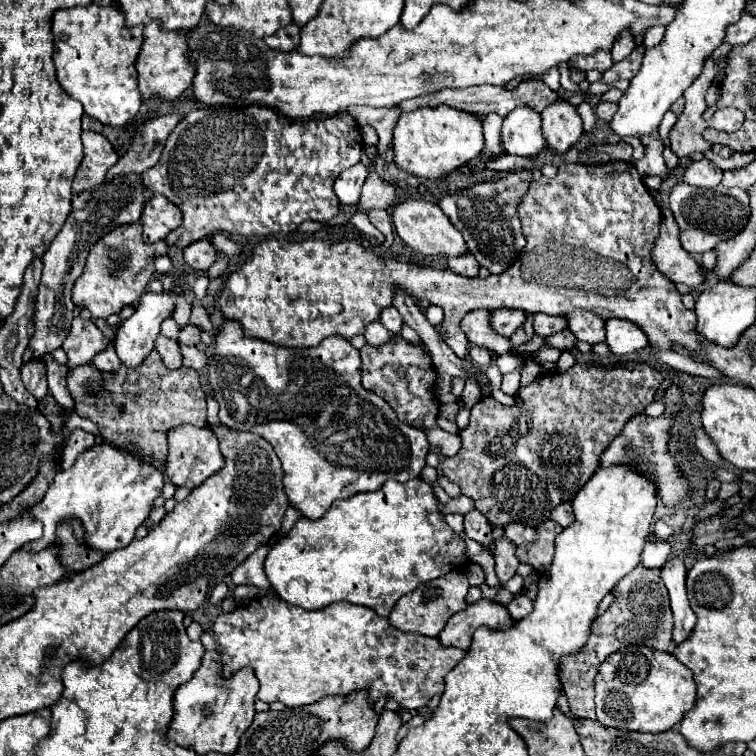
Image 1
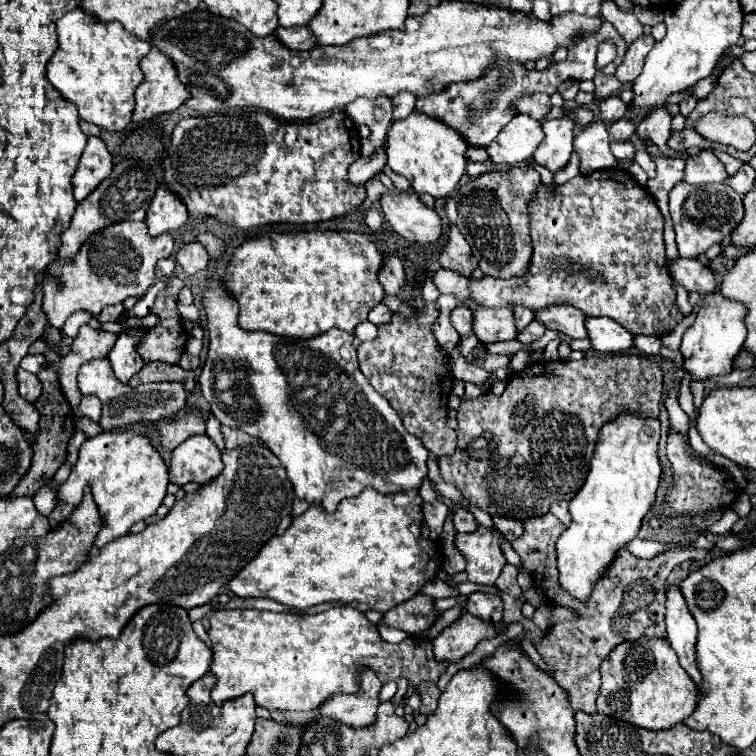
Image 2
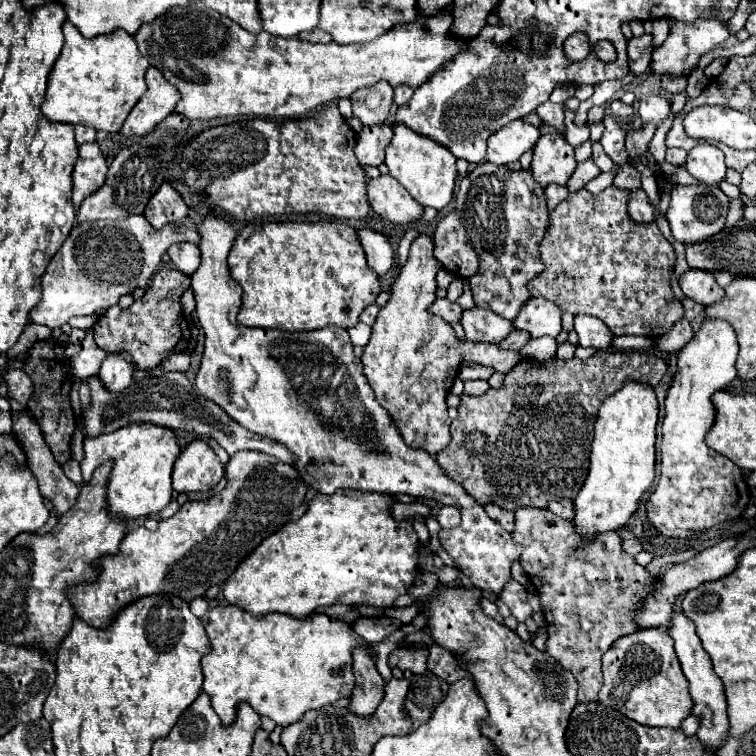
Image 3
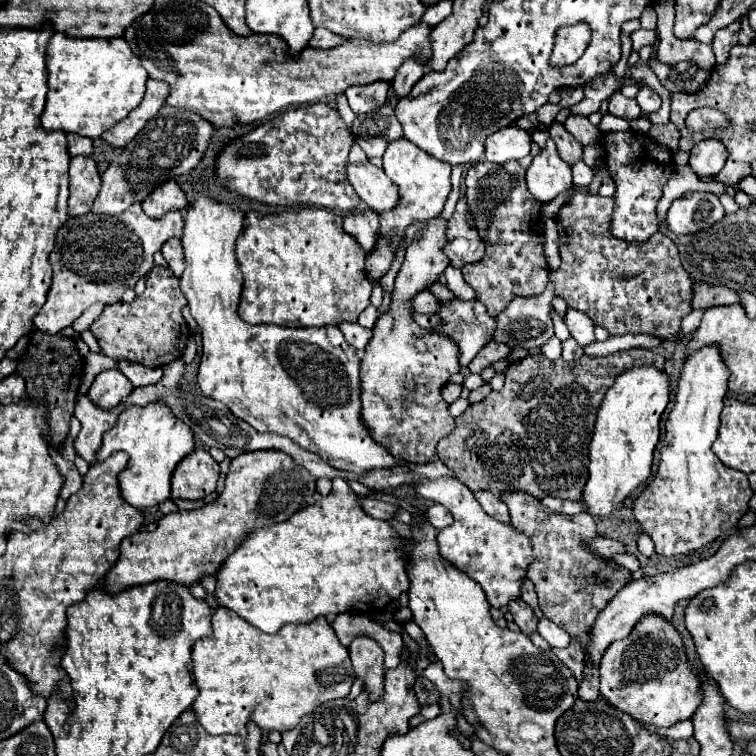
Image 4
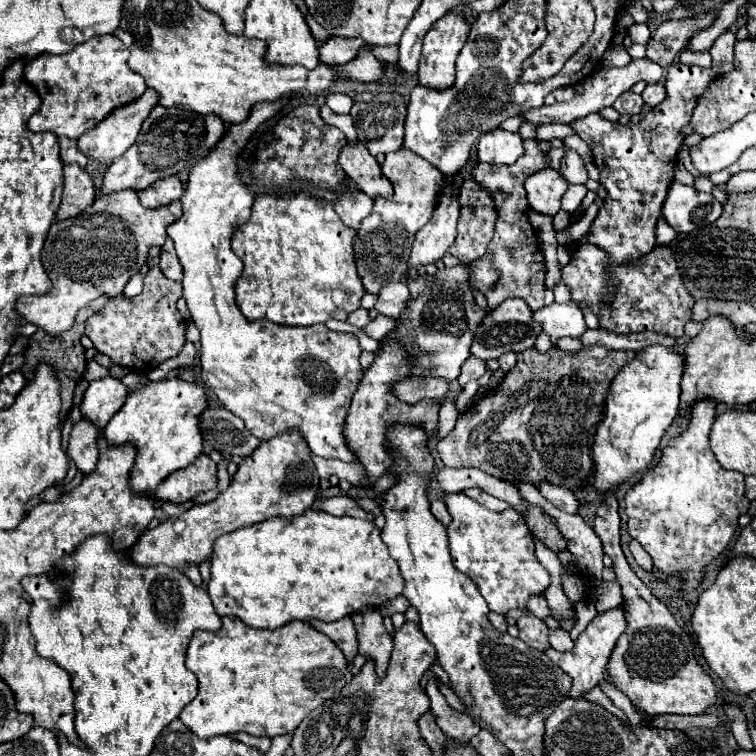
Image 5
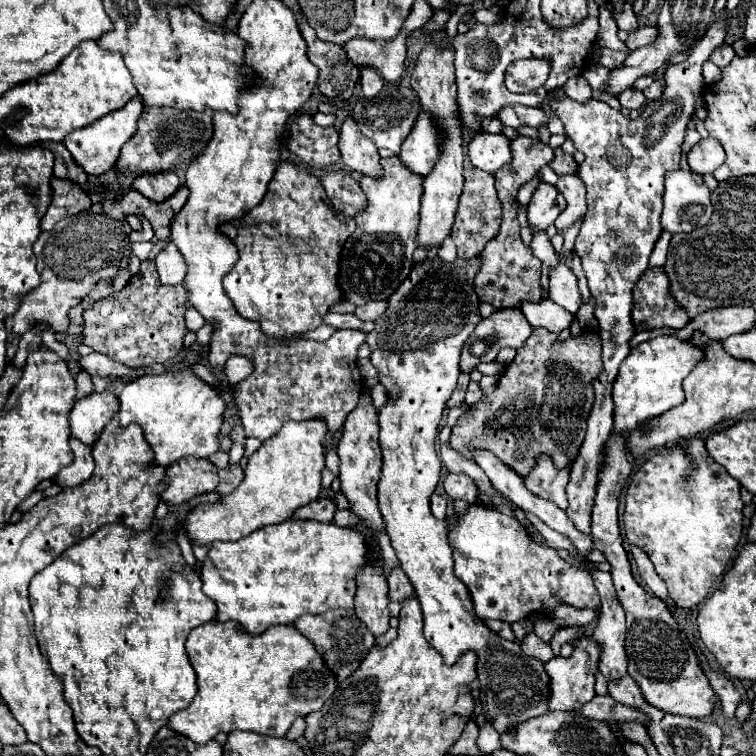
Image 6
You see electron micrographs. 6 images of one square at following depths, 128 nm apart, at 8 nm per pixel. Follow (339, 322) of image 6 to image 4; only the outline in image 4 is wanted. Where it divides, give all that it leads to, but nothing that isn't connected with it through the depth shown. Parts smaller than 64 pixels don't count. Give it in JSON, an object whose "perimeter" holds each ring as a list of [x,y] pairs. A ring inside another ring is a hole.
{"perimeter":[[[368,306],[362,314],[360,314],[360,318],[358,318],[358,322],[364,326],[364,328],[374,328],[374,324],[376,324],[376,318],[378,318],[378,308],[374,308],[374,306]]]}

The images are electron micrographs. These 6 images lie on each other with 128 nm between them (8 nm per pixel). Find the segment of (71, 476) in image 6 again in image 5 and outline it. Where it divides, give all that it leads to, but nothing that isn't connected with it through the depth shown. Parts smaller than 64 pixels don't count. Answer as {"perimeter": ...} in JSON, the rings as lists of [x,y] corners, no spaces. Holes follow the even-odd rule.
{"perimeter":[[[82,418],[78,424],[74,424],[72,434],[70,434],[70,442],[68,442],[68,456],[72,456],[72,460],[76,462],[78,470],[82,470],[84,474],[92,472],[96,468],[98,462],[98,438],[100,438],[100,428]]]}

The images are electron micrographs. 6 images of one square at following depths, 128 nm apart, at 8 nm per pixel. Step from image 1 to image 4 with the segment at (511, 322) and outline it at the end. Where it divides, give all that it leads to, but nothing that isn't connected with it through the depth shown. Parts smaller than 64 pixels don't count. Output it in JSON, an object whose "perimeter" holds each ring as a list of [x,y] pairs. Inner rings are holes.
{"perimeter":[[[476,300],[444,302],[438,316],[442,316],[444,326],[436,330],[456,340],[462,366],[468,366],[472,362],[472,358],[492,340],[492,334],[496,330],[496,320],[488,316],[486,308]]]}

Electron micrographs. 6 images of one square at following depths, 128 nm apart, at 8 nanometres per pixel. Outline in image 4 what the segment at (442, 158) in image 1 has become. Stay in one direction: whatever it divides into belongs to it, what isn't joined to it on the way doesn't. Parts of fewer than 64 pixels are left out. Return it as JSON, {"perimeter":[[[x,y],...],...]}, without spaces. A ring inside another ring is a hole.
{"perimeter":[[[400,138],[396,142],[390,142],[386,152],[384,152],[384,172],[390,176],[390,180],[394,184],[400,186],[400,204],[396,206],[396,224],[400,224],[400,228],[406,228],[408,224],[416,222],[416,220],[430,220],[436,218],[446,200],[448,194],[452,190],[450,184],[450,170],[452,166],[448,162],[442,162],[434,156],[430,156],[428,152],[420,150],[416,144],[408,142],[406,138]]]}

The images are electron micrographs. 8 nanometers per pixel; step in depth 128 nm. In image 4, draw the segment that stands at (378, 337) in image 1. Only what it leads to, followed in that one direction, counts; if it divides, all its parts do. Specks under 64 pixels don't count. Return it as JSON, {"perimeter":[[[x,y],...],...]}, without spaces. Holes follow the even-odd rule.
{"perimeter":[[[338,324],[338,328],[342,330],[342,334],[346,336],[346,340],[356,348],[356,350],[364,350],[368,340],[372,338],[372,330],[364,328],[360,324]]]}

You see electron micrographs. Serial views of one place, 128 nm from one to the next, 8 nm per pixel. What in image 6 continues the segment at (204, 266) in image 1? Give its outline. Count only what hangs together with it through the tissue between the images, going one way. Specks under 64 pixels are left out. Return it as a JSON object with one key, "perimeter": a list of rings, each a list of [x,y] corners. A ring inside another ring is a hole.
{"perimeter":[[[172,242],[166,244],[166,248],[160,250],[160,254],[154,258],[158,274],[160,274],[160,282],[162,284],[182,284],[184,276],[186,276],[186,268],[184,268],[184,258],[180,256],[180,252],[176,252],[176,246]]]}

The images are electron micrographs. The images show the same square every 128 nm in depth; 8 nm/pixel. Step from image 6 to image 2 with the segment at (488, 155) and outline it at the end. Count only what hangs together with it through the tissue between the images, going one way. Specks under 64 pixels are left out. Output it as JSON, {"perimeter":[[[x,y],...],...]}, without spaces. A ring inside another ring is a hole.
{"perimeter":[[[518,114],[500,130],[494,142],[490,142],[488,154],[496,164],[516,164],[532,158],[542,140],[544,132],[540,122],[526,114]]]}

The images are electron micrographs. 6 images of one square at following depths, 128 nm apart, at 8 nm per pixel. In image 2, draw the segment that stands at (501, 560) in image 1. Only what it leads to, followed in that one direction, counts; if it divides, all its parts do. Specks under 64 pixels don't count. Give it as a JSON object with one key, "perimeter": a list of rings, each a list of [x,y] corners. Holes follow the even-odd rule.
{"perimeter":[[[506,564],[506,566],[502,568],[498,580],[496,580],[496,586],[498,586],[500,590],[512,594],[514,598],[518,598],[518,596],[522,594],[522,590],[520,590],[520,586],[518,586],[518,582],[516,582],[516,576],[518,576],[518,568],[512,566],[512,564]]]}

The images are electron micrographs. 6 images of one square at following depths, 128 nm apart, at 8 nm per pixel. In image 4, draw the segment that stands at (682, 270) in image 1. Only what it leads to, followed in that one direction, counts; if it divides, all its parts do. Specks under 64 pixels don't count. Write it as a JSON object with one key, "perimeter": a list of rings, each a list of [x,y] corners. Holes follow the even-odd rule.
{"perimeter":[[[696,282],[692,286],[692,308],[712,308],[722,304],[740,302],[738,294],[726,286],[712,286],[706,282]]]}

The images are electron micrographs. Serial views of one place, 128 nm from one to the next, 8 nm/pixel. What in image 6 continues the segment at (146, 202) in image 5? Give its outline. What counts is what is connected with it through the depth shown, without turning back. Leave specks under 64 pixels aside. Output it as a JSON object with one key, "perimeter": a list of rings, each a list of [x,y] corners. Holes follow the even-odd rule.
{"perimeter":[[[166,172],[166,174],[158,174],[158,176],[138,176],[132,186],[144,198],[148,198],[152,202],[164,202],[172,194],[178,192],[180,180],[174,172]]]}

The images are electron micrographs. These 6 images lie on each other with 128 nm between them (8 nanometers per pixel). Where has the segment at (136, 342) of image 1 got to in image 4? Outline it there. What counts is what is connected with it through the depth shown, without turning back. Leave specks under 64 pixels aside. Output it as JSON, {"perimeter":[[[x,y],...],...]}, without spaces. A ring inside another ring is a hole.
{"perimeter":[[[104,370],[98,374],[90,386],[88,396],[92,398],[94,404],[102,408],[114,408],[114,404],[120,404],[124,396],[132,392],[132,382],[120,372],[120,370]]]}

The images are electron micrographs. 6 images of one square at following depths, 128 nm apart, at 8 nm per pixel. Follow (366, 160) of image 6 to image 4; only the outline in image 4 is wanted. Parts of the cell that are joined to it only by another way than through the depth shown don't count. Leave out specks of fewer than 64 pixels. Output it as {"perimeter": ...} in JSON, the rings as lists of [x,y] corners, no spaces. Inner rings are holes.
{"perimeter":[[[348,164],[348,180],[356,194],[376,212],[388,212],[400,202],[400,188],[374,164]]]}

